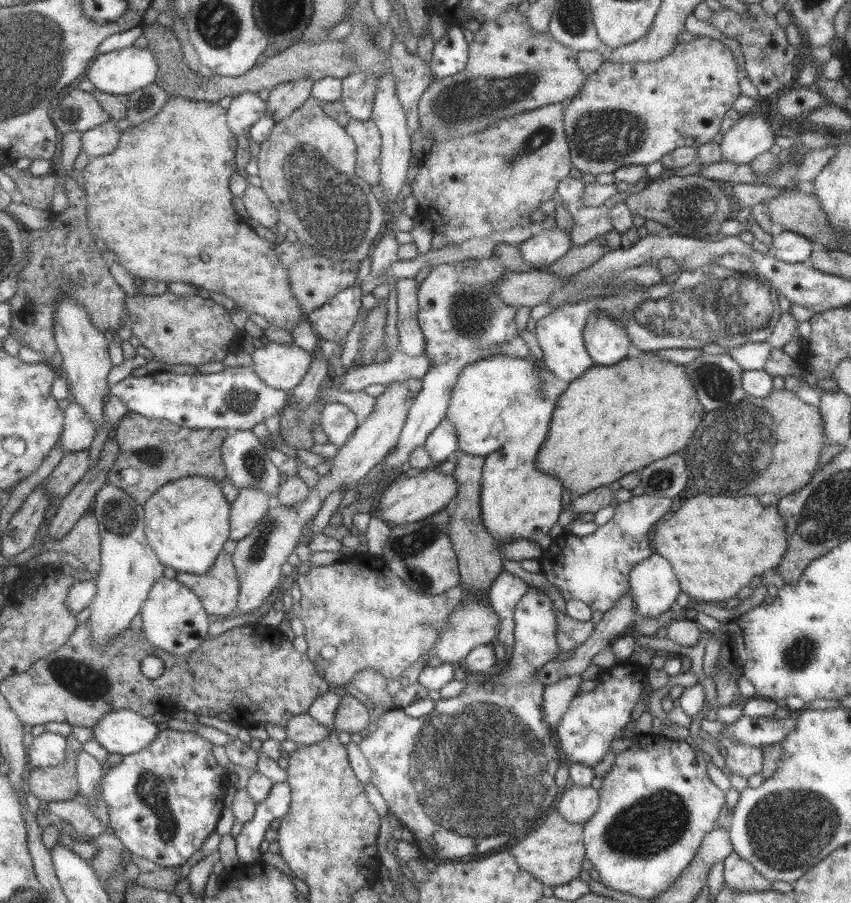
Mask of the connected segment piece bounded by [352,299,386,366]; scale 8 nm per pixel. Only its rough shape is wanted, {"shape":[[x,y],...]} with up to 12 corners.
{"shape":[[385,300],[368,310],[352,366],[374,362],[384,344]]}

